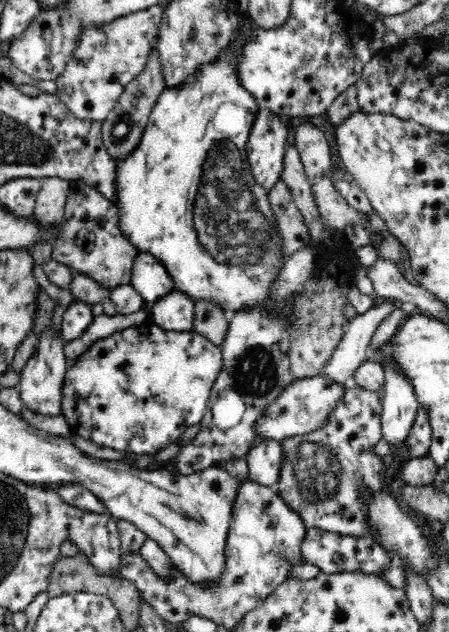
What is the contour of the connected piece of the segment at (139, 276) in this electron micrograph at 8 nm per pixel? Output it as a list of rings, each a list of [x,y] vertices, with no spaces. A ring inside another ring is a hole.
[[[139,252],[132,265],[131,286],[149,304],[174,290],[174,282],[154,254]]]

